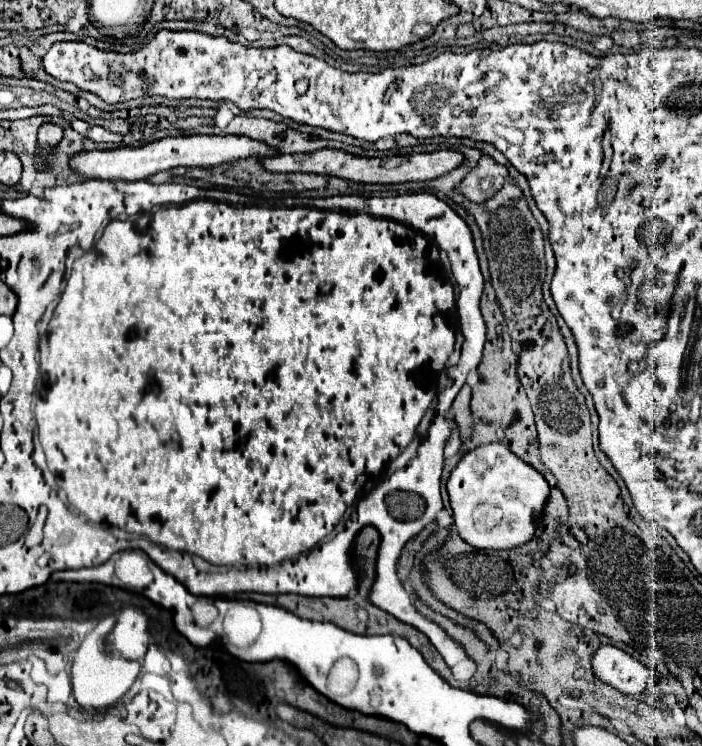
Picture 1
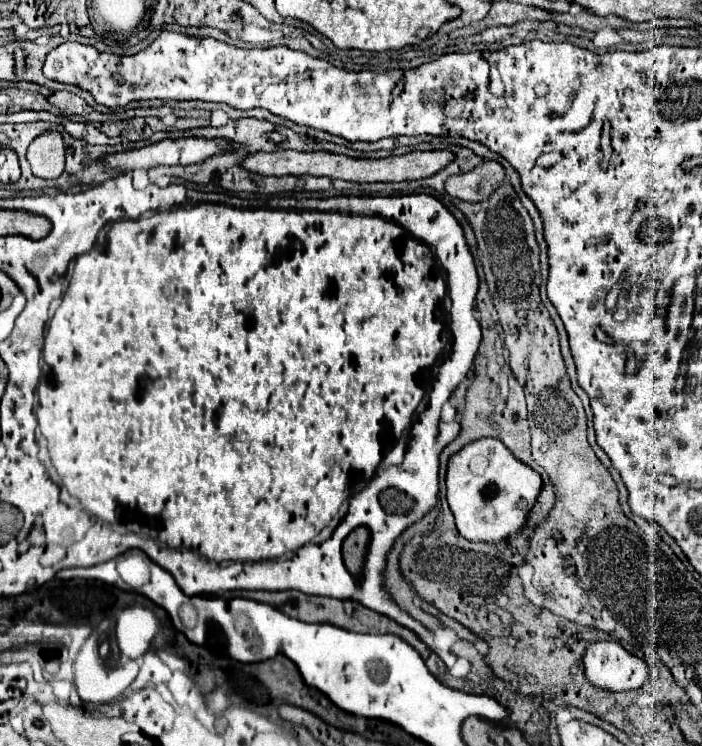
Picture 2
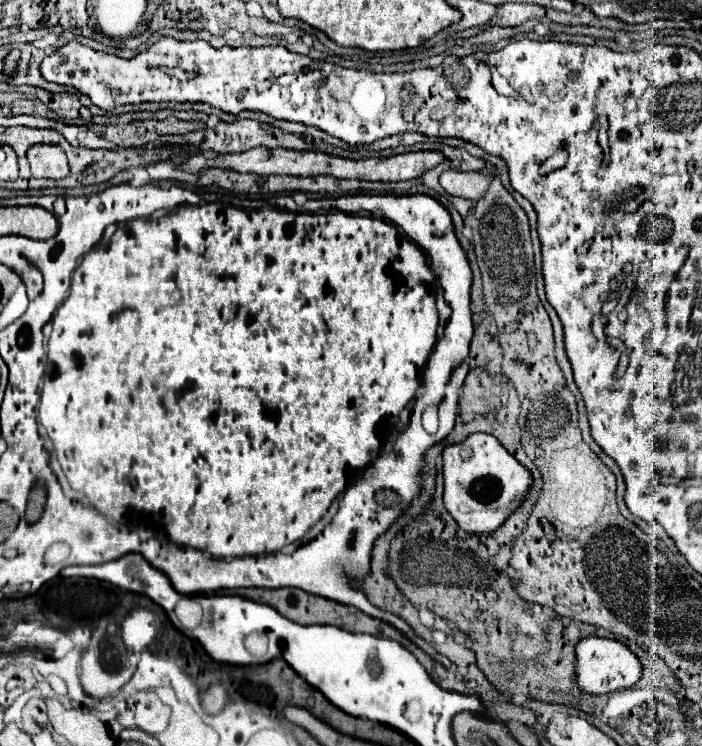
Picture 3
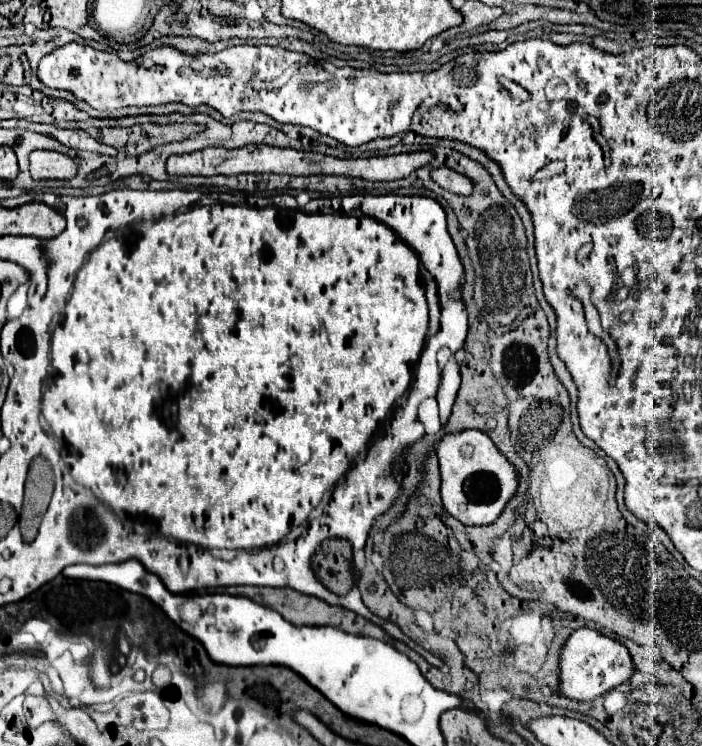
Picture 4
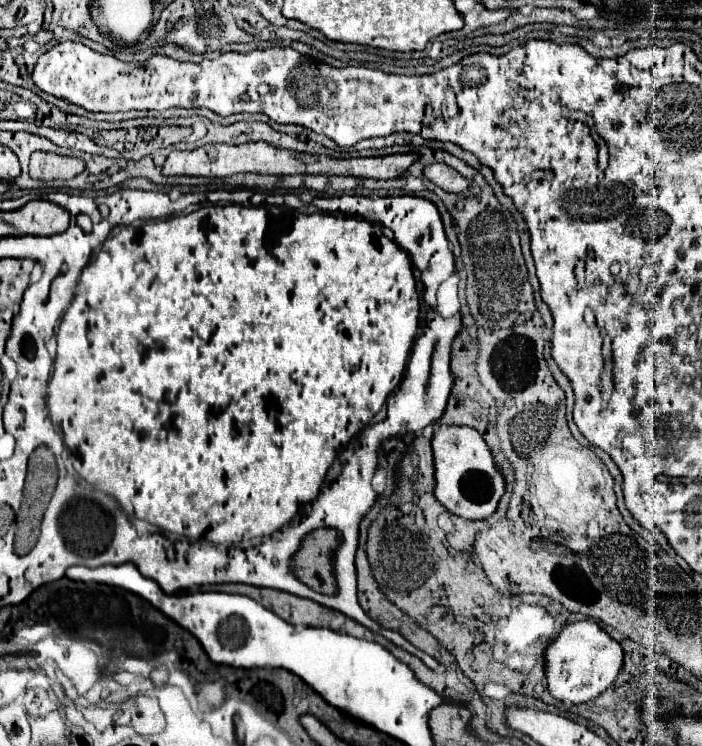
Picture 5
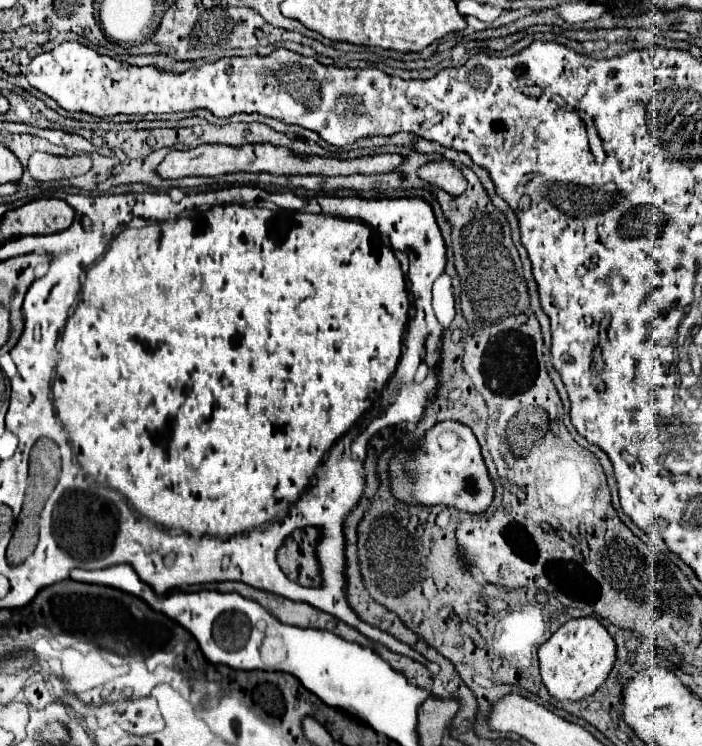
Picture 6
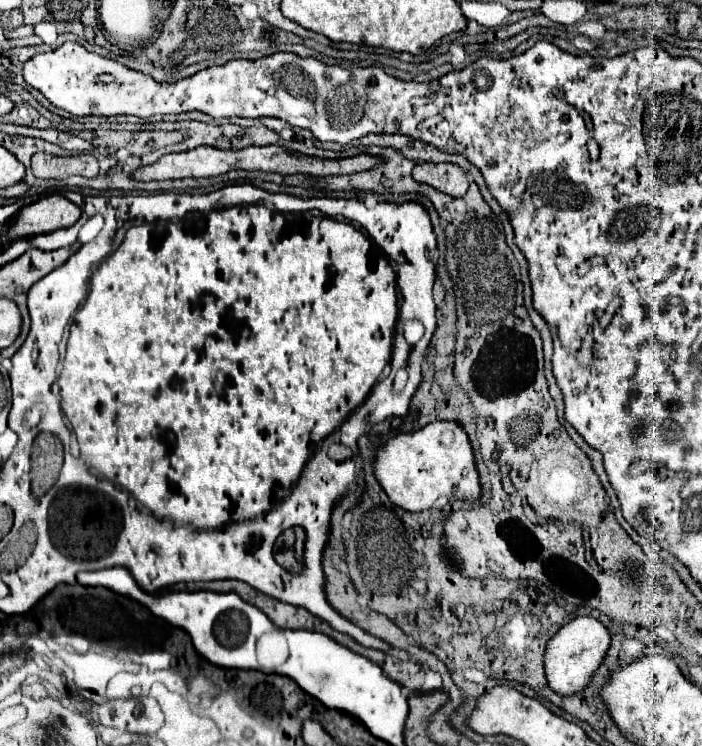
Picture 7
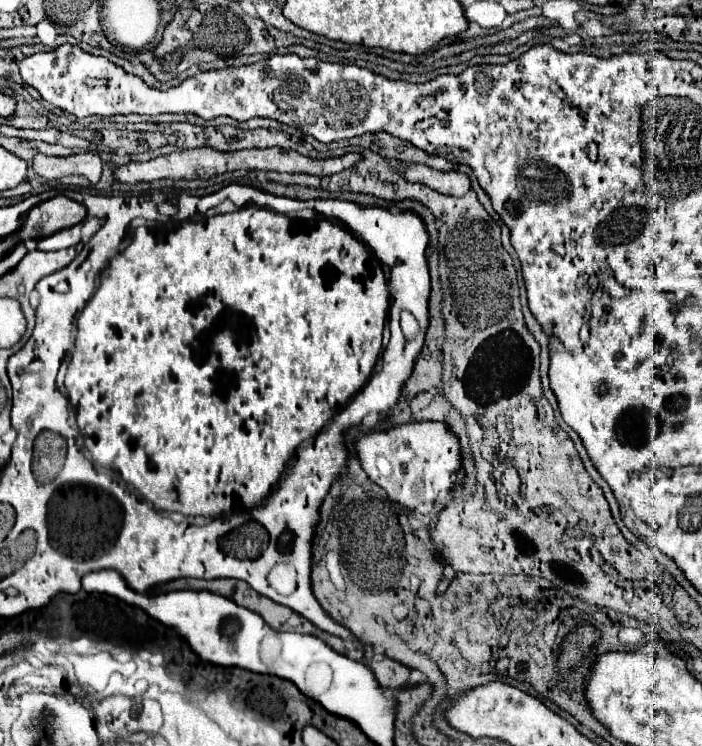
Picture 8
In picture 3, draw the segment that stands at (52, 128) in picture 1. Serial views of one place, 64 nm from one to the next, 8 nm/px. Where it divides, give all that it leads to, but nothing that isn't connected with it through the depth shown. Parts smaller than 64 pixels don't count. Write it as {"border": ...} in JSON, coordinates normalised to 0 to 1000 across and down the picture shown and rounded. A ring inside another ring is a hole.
{"border":[[[46,196],[40,201],[40,214],[48,239],[94,239],[100,233],[97,212],[88,198],[80,196]]]}

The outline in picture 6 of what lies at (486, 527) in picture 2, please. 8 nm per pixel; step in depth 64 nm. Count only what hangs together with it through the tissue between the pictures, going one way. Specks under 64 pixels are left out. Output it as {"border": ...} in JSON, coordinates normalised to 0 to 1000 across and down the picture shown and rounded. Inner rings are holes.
{"border":[[[624,566],[607,576],[590,603],[564,603],[556,614],[553,638],[558,665],[578,678],[632,676],[670,689],[687,689],[698,678],[704,662],[678,584],[655,566]]]}

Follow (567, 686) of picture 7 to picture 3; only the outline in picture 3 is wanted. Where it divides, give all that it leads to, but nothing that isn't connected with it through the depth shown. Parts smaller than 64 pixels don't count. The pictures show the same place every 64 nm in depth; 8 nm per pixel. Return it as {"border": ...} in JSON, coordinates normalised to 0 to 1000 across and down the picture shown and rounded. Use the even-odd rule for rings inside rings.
{"border":[[[832,853],[823,858],[821,869],[821,887],[818,887],[818,909],[826,928],[835,930],[866,930],[883,922],[903,920],[915,906],[912,885],[880,858],[872,855],[852,855],[852,853]]]}

